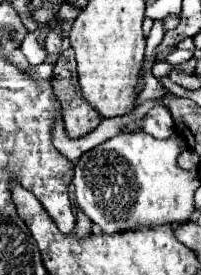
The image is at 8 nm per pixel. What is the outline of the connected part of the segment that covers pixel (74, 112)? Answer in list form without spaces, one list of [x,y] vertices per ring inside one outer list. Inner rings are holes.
[[[64,50],[58,56],[58,62],[54,64],[54,76],[52,76],[52,86],[54,86],[54,94],[58,96],[60,104],[62,104],[62,116],[66,122],[66,134],[70,138],[80,138],[88,132],[92,132],[94,128],[98,128],[98,124],[102,122],[100,116],[86,104],[80,86],[78,86],[78,76],[76,76],[76,60],[74,60],[74,52],[72,56],[68,56],[72,52]]]

